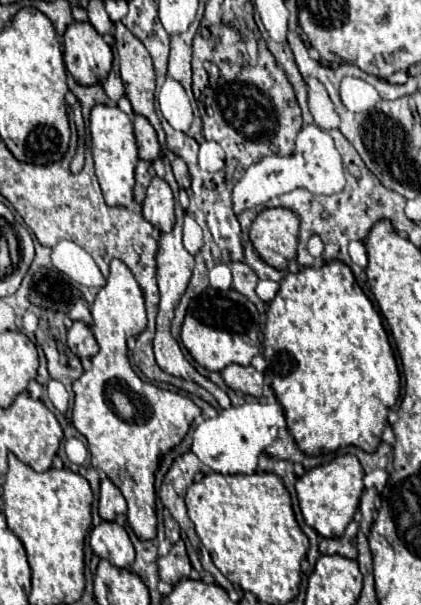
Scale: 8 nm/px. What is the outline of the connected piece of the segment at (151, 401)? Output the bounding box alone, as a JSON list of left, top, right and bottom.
[73,260,201,540]

